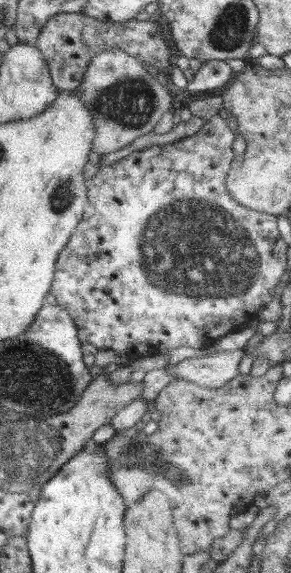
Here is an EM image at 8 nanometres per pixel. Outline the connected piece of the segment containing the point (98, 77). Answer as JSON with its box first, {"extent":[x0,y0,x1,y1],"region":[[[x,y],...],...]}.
{"extent":[78,48,170,155],"region":[[[119,48],[104,50],[89,61],[78,87],[81,102],[95,126],[93,152],[103,155],[128,146],[138,136],[152,131],[163,112],[170,112],[169,92],[146,69]]]}

